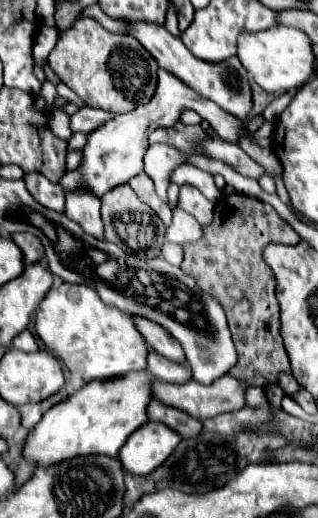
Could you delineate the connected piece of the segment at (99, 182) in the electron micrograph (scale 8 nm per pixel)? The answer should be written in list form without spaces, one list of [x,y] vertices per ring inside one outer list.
[[[166,70],[158,72],[158,88],[156,94],[148,104],[136,106],[136,110],[128,114],[114,114],[110,122],[104,122],[104,126],[96,128],[92,134],[88,134],[88,142],[84,146],[84,162],[78,170],[68,172],[62,176],[60,184],[64,190],[74,190],[74,188],[88,188],[96,196],[104,196],[108,190],[126,184],[130,178],[140,174],[144,170],[144,152],[148,148],[146,140],[148,134],[158,128],[158,126],[172,126],[180,118],[182,108],[192,108],[196,110],[212,128],[214,132],[224,138],[226,142],[240,144],[240,134],[244,134],[242,122],[224,112],[220,106],[214,102],[208,102],[206,98],[200,98],[192,88],[188,88],[184,82],[180,82],[176,76],[168,74]]]

